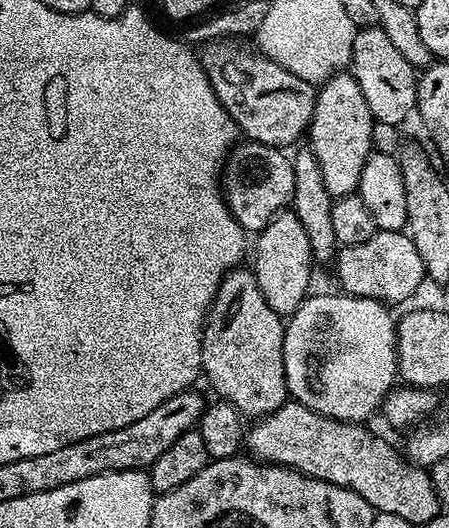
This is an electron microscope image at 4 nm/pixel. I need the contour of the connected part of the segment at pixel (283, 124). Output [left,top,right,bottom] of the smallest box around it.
[200,39,317,150]

